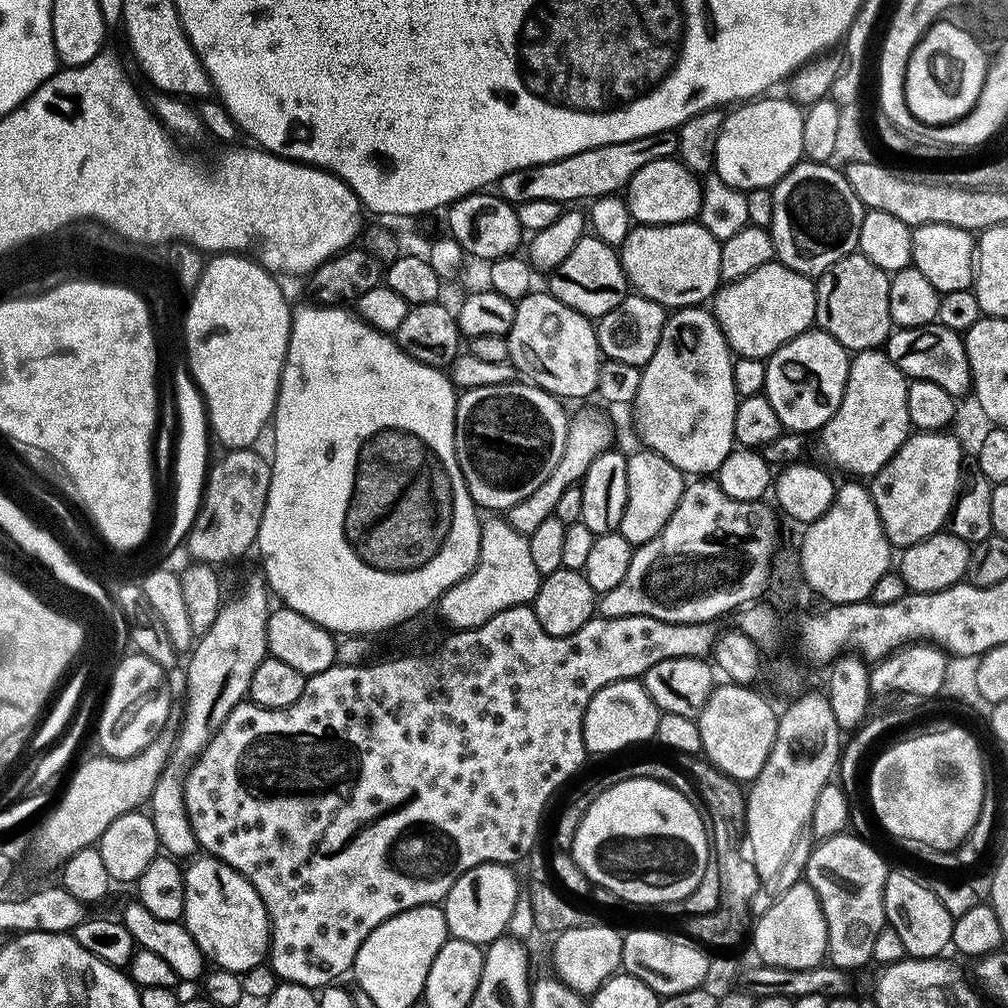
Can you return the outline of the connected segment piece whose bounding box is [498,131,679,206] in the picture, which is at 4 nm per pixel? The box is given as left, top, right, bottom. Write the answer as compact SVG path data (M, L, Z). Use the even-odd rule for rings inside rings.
M675 131L646 134L642 138L634 138L626 142L614 142L606 146L594 146L590 150L582 150L578 154L570 154L561 160L546 162L538 166L530 166L522 170L510 170L510 174L506 174L498 182L498 195L508 201L509 204L515 204L517 206L533 201L554 202L561 206L568 206L573 202L580 202L576 200L595 202L601 196L615 196L623 193L627 189L630 181L634 178L634 174L638 174L638 170L642 170L642 166L646 166L646 162L673 159L677 155L678 146L679 138Z

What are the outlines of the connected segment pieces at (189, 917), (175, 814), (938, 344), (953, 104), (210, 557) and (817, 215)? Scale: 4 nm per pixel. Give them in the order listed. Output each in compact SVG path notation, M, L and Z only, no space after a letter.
M200 854L183 869L184 914L182 923L190 930L194 942L204 950L217 969L245 974L265 963L270 952L268 911L254 886L242 873L235 872L215 856Z
M256 574L244 584L245 592L233 600L225 599L210 626L195 641L188 660L188 693L184 696L184 717L180 720L180 733L174 736L170 763L154 786L150 801L150 815L158 830L161 845L169 840L193 841L192 827L184 810L184 782L182 777L208 745L210 738L222 726L222 722L248 696L248 687L254 678L254 670L268 655L266 622L270 603L264 597L266 581Z
M938 322L921 328L896 328L886 341L886 351L890 362L902 370L909 381L925 380L942 386L952 397L969 395L972 387L972 371L966 358L966 346L961 333L950 330Z
M924 24L922 32L910 46L904 64L908 64L904 76L908 92L902 102L906 112L912 112L912 120L918 120L918 130L920 120L922 130L924 124L928 124L928 130L950 130L966 124L976 114L974 98L984 76L984 56L968 34L950 24Z
M237 448L223 453L217 464L211 465L204 485L203 500L186 537L186 547L193 561L221 566L255 545L268 501L272 465L252 448Z
M807 162L795 164L794 167L774 185L772 188L772 197L774 198L774 218L772 219L770 231L772 233L772 241L776 247L776 260L781 264L785 264L790 270L794 270L798 274L809 278L819 278L823 276L827 268L834 266L834 262L838 262L838 258L846 258L852 252L859 249L858 233L862 231L862 218L864 217L866 209L858 198L858 194L854 194L854 190L850 190L850 182L844 177L843 171L841 171L839 167L836 169L831 168L828 164L807 164Z

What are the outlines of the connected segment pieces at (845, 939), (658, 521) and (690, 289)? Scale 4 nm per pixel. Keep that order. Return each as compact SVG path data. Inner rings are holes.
M841 834L838 836L825 836L820 844L811 849L808 861L804 867L804 876L807 883L818 890L820 909L826 918L826 930L828 931L827 963L834 968L853 970L859 964L869 963L872 943L876 933L885 927L884 918L884 883L890 871L890 865L871 848L864 840L856 836Z
M639 451L628 456L628 469L626 470L628 501L618 529L622 538L626 538L626 542L634 546L650 542L650 538L654 538L663 530L670 514L674 514L686 487L686 476L674 466L674 463L668 462L656 452Z
M699 222L642 224L633 227L618 251L629 285L639 295L658 302L666 310L677 310L695 308L715 297L722 284L720 245L721 241Z

